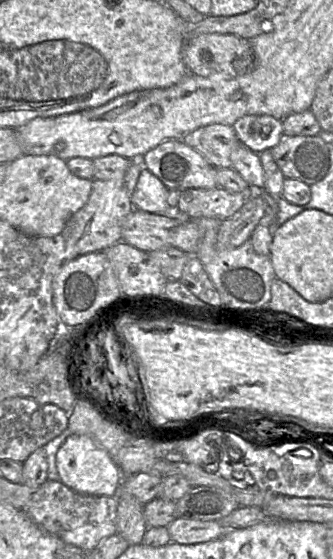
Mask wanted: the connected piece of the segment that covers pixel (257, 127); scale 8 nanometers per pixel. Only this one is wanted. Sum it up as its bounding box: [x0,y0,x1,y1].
[232,115,283,155]

